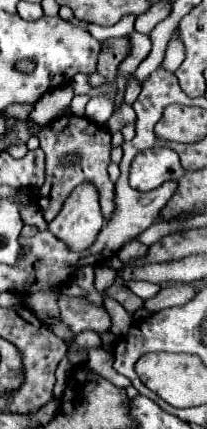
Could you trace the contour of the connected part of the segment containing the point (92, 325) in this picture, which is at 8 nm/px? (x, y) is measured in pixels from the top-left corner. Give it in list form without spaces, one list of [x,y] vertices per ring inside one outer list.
[[[59,295],[59,319],[71,329],[73,335],[79,335],[81,331],[95,331],[105,333],[111,327],[111,317],[103,307],[91,305],[85,297],[73,297],[73,295]]]

